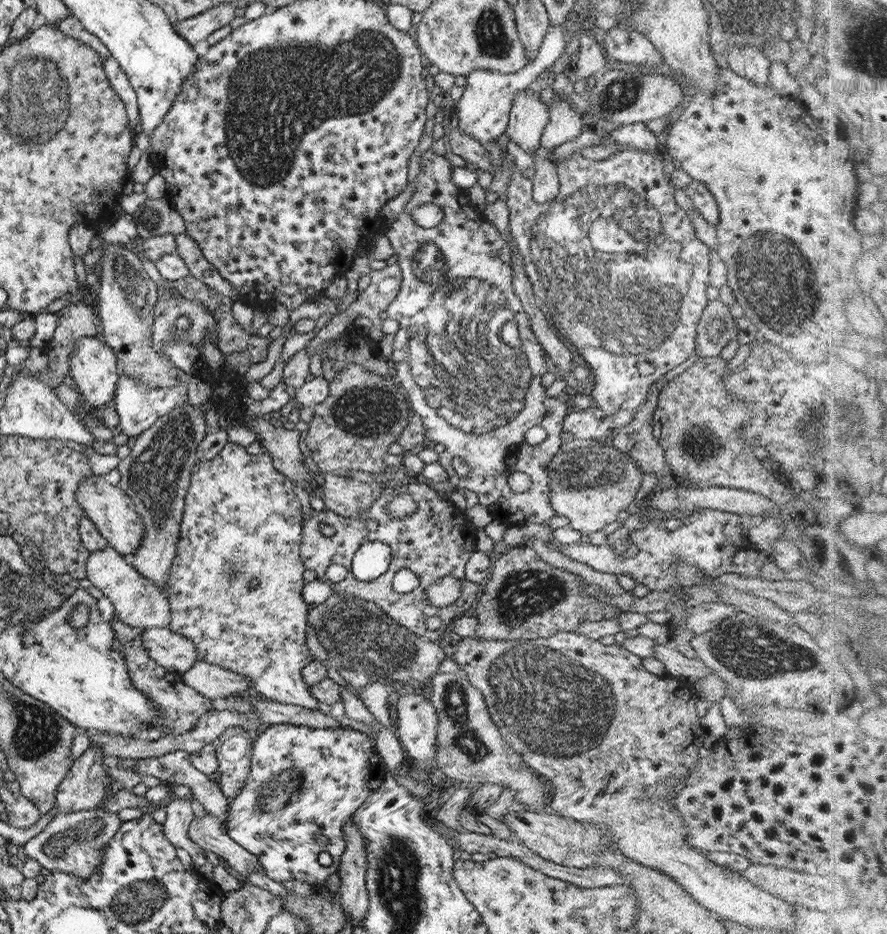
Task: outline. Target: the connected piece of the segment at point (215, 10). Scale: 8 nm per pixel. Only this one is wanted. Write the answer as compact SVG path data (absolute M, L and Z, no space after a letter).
M222 2L197 16L173 23L172 27L187 44L194 47L201 40L205 40L214 30L229 25L234 18L235 3Z

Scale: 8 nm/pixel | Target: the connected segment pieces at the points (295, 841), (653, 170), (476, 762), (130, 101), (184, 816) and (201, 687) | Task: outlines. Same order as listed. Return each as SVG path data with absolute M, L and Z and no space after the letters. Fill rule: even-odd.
M291 724L263 727L254 737L250 772L241 792L235 794L227 805L225 822L222 822L223 830L241 848L257 857L267 878L279 883L302 880L317 889L329 874L338 869L340 854L345 846L343 824L384 781L385 769L376 754L375 744L365 734L351 728L313 729ZM313 834L326 836L329 845L317 843ZM321 852L327 852L331 857L329 866L322 866L317 861Z
M578 148L570 154L566 160L560 161L556 165L556 175L559 179L559 191L555 199L550 203L538 204L532 200L532 184L530 179L521 175L521 169L513 167L512 173L507 182L505 194L505 205L508 210L509 234L513 239L517 252L523 259L521 264L527 276L533 276L531 268L531 256L535 256L535 264L543 264L543 272L551 272L551 276L579 276L579 280L535 280L539 288L543 288L543 308L547 308L547 316L571 316L571 320L579 320L579 324L567 324L563 332L571 332L569 340L571 345L577 348L579 356L583 360L584 366L590 368L593 374L593 389L591 395L595 401L595 406L586 410L571 409L562 420L562 432L570 432L577 440L589 440L600 438L611 431L611 416L614 410L627 410L635 412L638 406L646 399L648 389L656 380L677 364L683 362L689 356L693 356L695 324L703 314L704 307L709 303L705 298L705 288L707 288L708 278L708 248L701 241L695 238L692 226L692 216L683 212L673 199L673 188L668 183L669 178L663 175L664 155L661 150L657 152L637 151L629 148L613 153L605 160L589 160L581 156Z
M437 673L430 678L430 684L429 704L433 705L437 714L432 767L439 779L452 778L472 787L483 782L499 784L513 792L517 800L527 806L527 811L557 816L550 808L552 796L548 790L544 790L541 775L528 768L522 758L502 740L495 724L491 722L489 712L485 710L483 696L457 674Z
M111 55L105 58L105 60L102 60L102 67L111 88L120 96L124 104L129 124L135 125L136 131L140 132L136 94L130 87L126 74L121 70L119 64L117 64L117 61Z
M165 781L162 782L163 786L165 786L168 796L167 800L167 806L164 809L165 814L167 816L165 817L165 822L161 826L161 830L163 831L163 834L165 835L165 838L175 847L175 848L182 848L183 850L186 850L188 854L190 855L190 859L192 860L192 868L197 868L201 866L201 864L205 864L205 857L204 857L204 851L202 848L199 848L193 841L190 840L188 837L188 826L192 822L192 819L194 818L194 815L191 810L191 800L188 800L185 797L179 797L175 796L171 793L171 790L175 788L175 783L166 783Z
M195 660L195 664L181 675L182 682L188 688L210 700L238 696L239 692L251 688L249 678L203 660Z

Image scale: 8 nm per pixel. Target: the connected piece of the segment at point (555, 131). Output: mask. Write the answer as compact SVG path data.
M551 86L541 88L540 99L547 107L548 119L540 136L541 150L549 150L574 139L585 119L565 97L559 97Z

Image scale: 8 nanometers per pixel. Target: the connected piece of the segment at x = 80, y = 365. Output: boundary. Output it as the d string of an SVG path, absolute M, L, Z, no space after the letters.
M99 335L80 337L74 344L68 358L68 374L72 378L73 387L81 400L92 407L103 407L105 402L112 400L118 379L116 356L109 350Z

